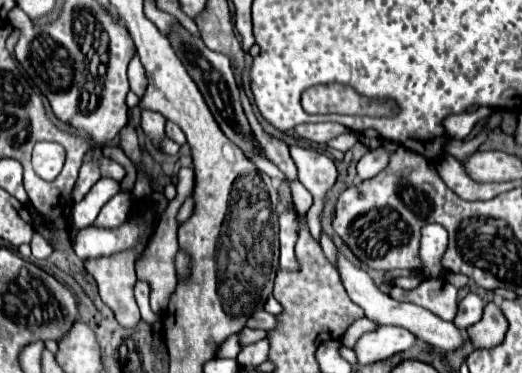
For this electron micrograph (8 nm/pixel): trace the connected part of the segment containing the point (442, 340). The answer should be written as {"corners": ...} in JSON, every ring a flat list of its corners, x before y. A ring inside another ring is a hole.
{"corners":[[340,250,336,252,336,268,338,268,338,274,340,274,340,280,348,292,348,296,352,298,352,302,356,302,360,308,364,308,366,312,366,318,378,322,378,324,392,324,392,326,404,326,406,330,410,330,412,334,416,334,418,340,430,344,432,348,444,352,444,354,450,354,450,352,456,352,460,350,466,342,468,342,468,336,462,328,458,328,454,322,448,322,448,320,442,320,442,318,436,318,436,314,416,306,416,304,408,304,408,302,398,302,394,300,392,296,384,294,376,284,374,280,356,264,352,264]]}

